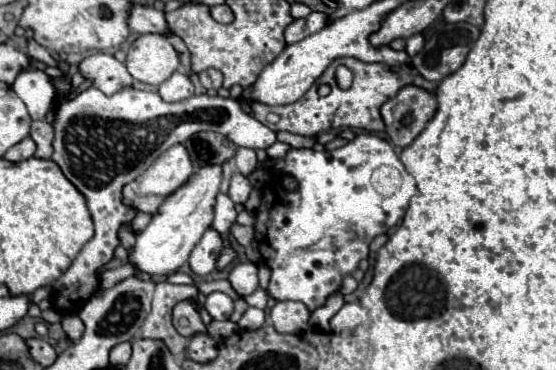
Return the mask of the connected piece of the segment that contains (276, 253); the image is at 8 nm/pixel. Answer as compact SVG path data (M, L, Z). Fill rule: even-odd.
M359 134L349 144L331 150L317 152L311 148L289 148L281 160L267 158L263 168L271 172L271 180L263 184L261 204L255 212L255 248L259 250L263 262L271 270L267 294L275 300L303 302L309 312L315 312L325 304L325 300L337 292L343 278L359 268L359 262L369 256L369 244L375 236L389 232L405 216L411 196L417 194L413 176L405 170L397 158L393 146L375 134ZM393 168L399 172L399 180L391 180L385 172ZM281 176L293 176L297 180L297 190L285 190Z

